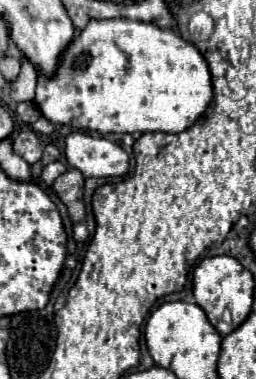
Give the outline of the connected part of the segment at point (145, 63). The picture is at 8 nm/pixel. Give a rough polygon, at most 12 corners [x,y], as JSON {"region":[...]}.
{"region":[[90,20],[36,106],[100,134],[184,132],[212,76],[176,30]]}

